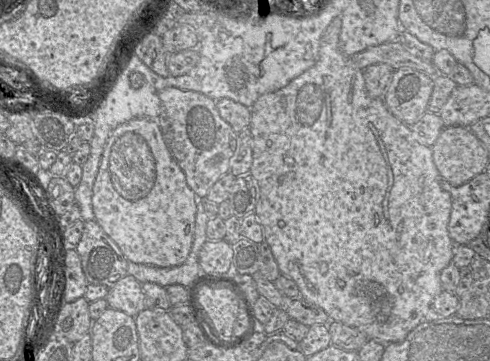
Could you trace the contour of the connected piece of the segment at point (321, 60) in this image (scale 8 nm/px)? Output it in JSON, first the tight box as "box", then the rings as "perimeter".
{"box":[249,17,455,344],"perimeter":[[[336,17],[324,31],[320,39],[318,59],[311,68],[285,87],[263,94],[250,108],[249,131],[253,148],[250,174],[258,184],[258,201],[254,213],[263,228],[264,241],[270,246],[280,273],[297,284],[301,298],[323,309],[330,321],[355,327],[365,333],[368,340],[390,344],[403,341],[424,320],[434,298],[443,291],[440,274],[452,262],[455,246],[448,233],[452,200],[451,195],[440,186],[441,176],[433,162],[431,147],[419,143],[411,128],[388,111],[382,98],[372,97],[368,93],[362,70],[341,51],[341,26],[341,17]]]}

